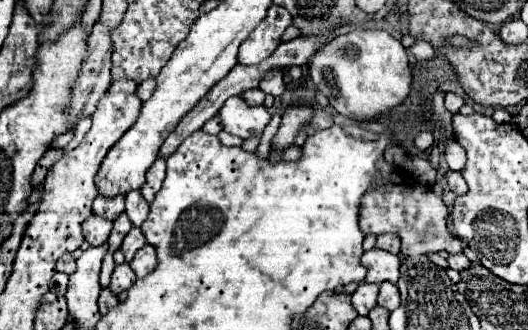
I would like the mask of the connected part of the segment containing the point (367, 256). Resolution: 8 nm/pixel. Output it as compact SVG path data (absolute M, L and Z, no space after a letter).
M378 247L366 251L360 259L360 263L366 267L368 275L366 275L366 283L384 283L384 281L390 281L390 283L396 283L398 281L398 267L400 267L400 261L396 255L392 253L386 253Z

